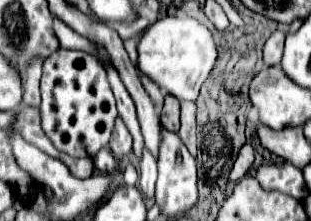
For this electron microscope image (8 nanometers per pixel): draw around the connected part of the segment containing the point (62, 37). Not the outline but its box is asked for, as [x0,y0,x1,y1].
[53,18,95,54]

